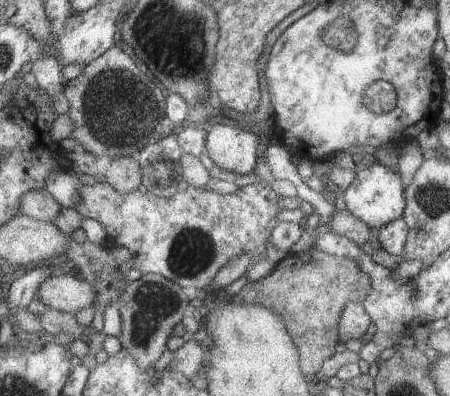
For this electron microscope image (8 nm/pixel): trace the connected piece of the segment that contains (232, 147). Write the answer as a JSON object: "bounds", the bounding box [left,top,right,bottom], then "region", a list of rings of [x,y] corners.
{"bounds":[205,124,259,174],"region":[[[217,124],[211,126],[211,132],[205,142],[205,150],[215,166],[237,172],[237,174],[255,174],[259,166],[259,136],[237,126]]]}

